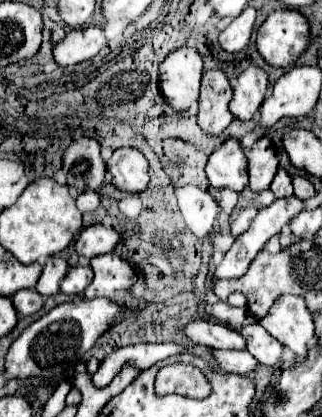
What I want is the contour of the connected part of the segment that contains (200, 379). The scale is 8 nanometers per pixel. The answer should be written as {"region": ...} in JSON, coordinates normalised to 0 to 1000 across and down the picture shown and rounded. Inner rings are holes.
{"region":[[[537,871],[494,885],[481,938],[494,950],[543,942],[596,957],[634,957],[655,942],[655,923],[612,880]]]}

